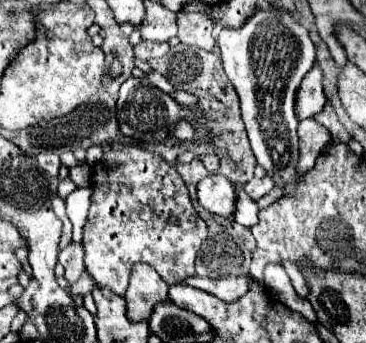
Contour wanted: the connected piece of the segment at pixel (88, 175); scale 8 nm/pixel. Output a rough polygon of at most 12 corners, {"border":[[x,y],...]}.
{"border":[[90,167],[70,169],[70,179],[76,187],[92,183]]}

